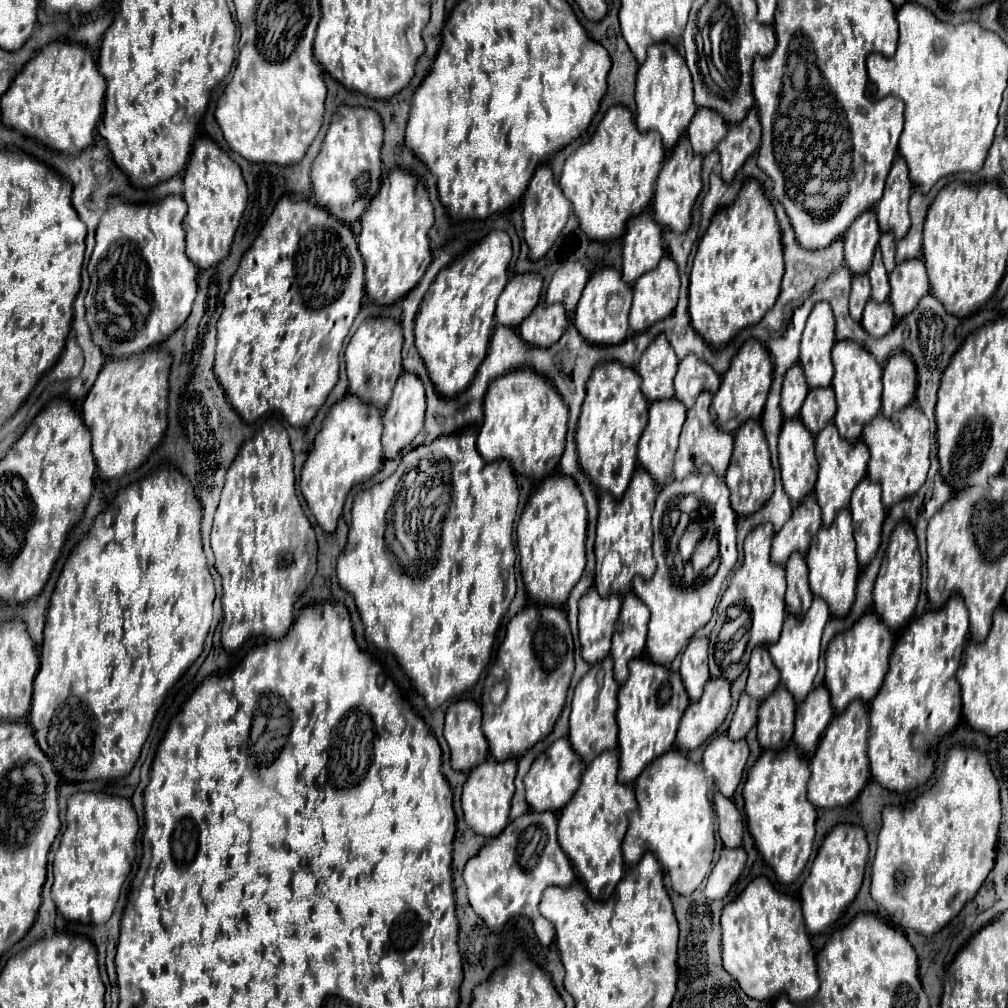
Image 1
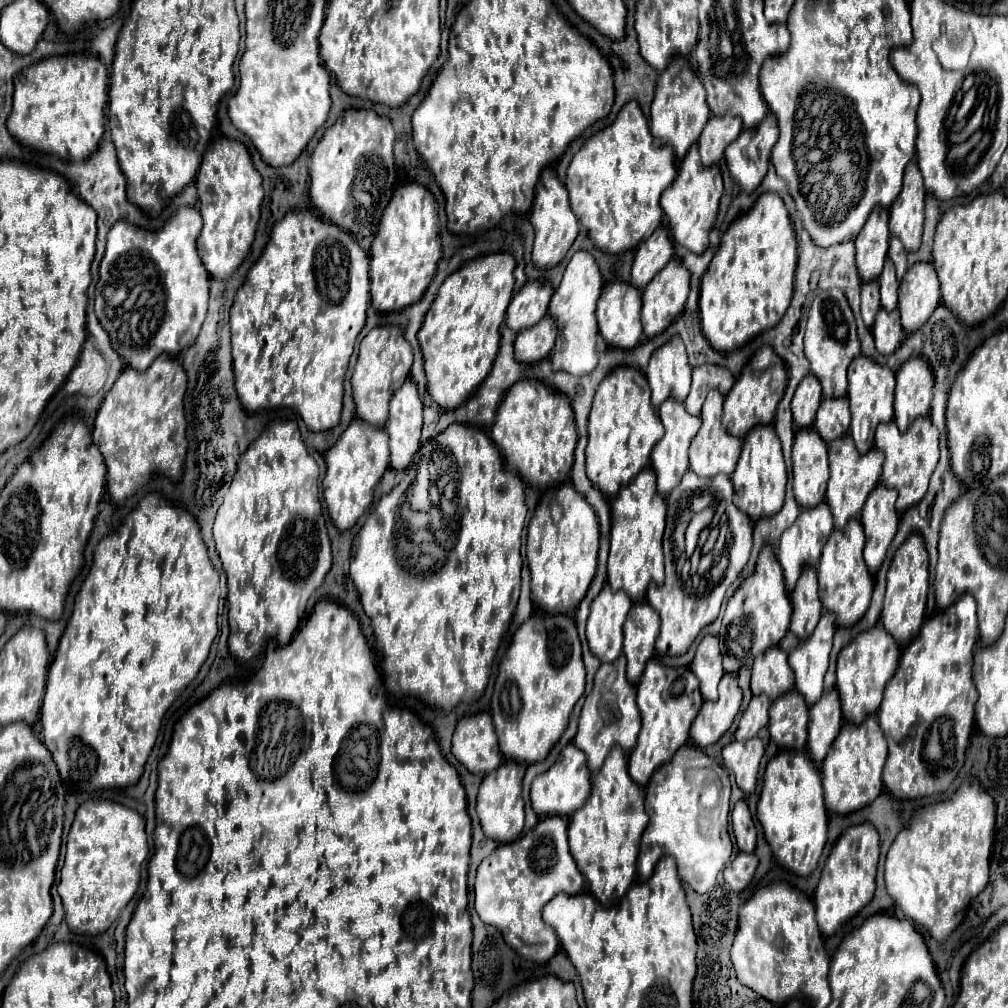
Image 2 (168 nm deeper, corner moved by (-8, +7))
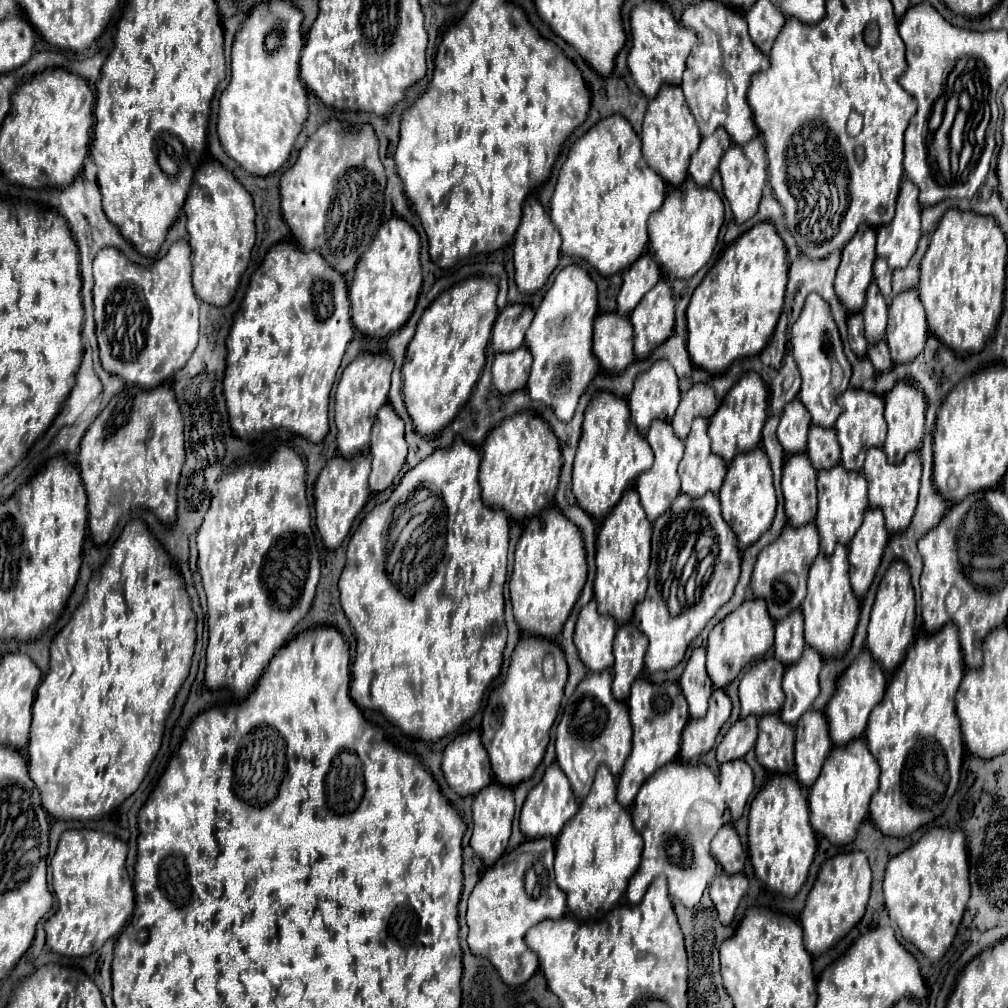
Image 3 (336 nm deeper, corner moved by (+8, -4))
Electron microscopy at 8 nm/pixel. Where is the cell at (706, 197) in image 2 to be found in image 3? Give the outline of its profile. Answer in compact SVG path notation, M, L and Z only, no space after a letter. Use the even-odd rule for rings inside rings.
M686 176L682 186L668 190L662 208L648 218L650 252L656 256L656 262L664 266L668 276L690 278L710 260L722 222L724 206L720 196L712 188L696 186L694 180Z

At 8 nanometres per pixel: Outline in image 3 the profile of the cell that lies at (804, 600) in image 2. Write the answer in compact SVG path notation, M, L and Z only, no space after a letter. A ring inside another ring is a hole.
M792 610L786 618L782 618L776 624L776 640L774 640L776 660L790 666L802 656L802 650L804 650L804 620L800 616L800 610Z

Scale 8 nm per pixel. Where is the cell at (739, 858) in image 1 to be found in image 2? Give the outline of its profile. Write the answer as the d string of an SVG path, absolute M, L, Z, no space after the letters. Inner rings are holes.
M738 853L734 861L724 869L724 879L732 891L744 891L758 867L758 857L754 853Z

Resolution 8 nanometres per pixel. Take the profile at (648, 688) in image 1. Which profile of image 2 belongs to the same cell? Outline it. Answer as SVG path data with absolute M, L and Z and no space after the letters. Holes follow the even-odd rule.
M652 659L648 661L640 677L636 701L638 701L638 709L642 715L642 729L638 735L638 745L630 753L628 773L640 787L644 787L650 781L652 773L664 763L668 763L672 755L676 753L676 749L680 749L688 741L690 725L694 717L698 715L704 699L698 689L698 679L688 667L680 671L680 669L666 667L658 663L656 659Z

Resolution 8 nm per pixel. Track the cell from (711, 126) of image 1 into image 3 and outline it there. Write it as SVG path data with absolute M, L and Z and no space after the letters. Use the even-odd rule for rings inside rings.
M718 128L714 134L704 136L698 150L690 158L688 172L694 178L696 184L708 186L712 174L718 168L718 162L722 154L730 148L730 136L724 132L724 128Z

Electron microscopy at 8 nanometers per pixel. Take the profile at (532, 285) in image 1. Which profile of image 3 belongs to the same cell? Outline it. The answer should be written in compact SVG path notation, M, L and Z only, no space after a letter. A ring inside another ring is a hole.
M508 304L492 328L492 346L496 352L512 352L524 344L526 328L534 318L530 304Z

